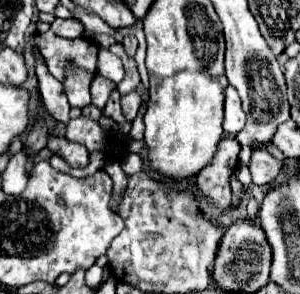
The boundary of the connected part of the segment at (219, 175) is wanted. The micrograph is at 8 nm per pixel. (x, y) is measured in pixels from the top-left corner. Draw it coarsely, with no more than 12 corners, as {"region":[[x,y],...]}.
{"region":[[223,138],[197,188],[219,208],[231,208],[231,176],[241,144]]}

